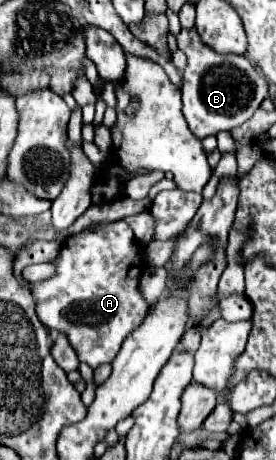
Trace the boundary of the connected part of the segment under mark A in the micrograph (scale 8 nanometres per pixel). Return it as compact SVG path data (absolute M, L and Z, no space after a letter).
M124 221L98 227L98 231L80 231L70 235L54 259L56 277L34 283L38 301L36 313L52 331L64 331L78 353L78 359L90 367L112 363L122 341L142 323L148 303L140 293L144 273L144 251L132 229Z

